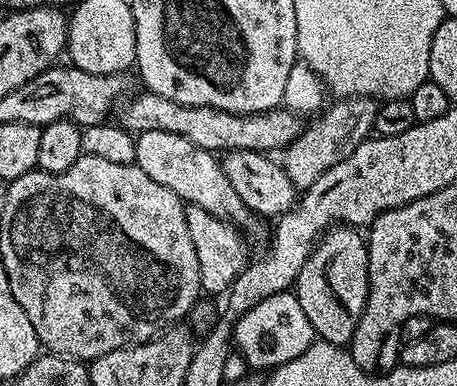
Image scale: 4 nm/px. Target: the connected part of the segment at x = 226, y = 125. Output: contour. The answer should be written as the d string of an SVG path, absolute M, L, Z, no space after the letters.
M146 91L140 93L140 97L132 96L118 110L118 113L120 112L119 117L117 113L118 124L136 135L144 131L169 131L173 135L181 135L181 139L189 139L189 143L216 155L228 149L282 151L305 128L304 122L299 122L302 121L300 114L289 111L285 107L270 109L264 113L230 113L213 107L193 107L173 103L173 99L165 99L165 95L156 93Z

